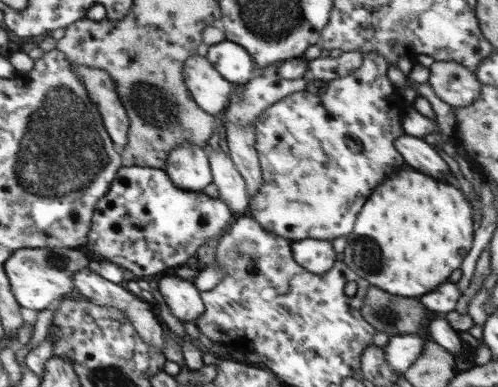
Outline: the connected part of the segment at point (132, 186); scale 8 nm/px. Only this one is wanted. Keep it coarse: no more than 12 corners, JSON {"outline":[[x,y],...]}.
{"outline":[[123,165],[84,249],[136,278],[184,265],[235,216],[166,169]]}

